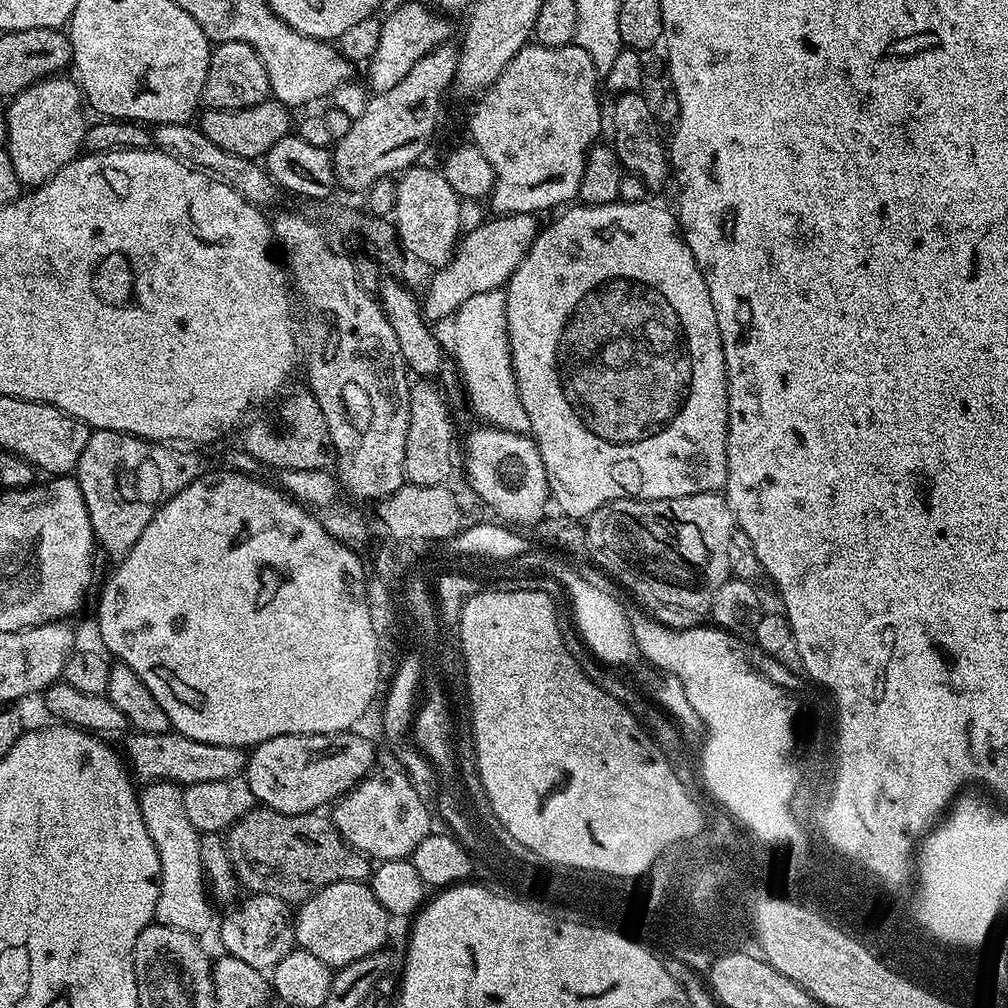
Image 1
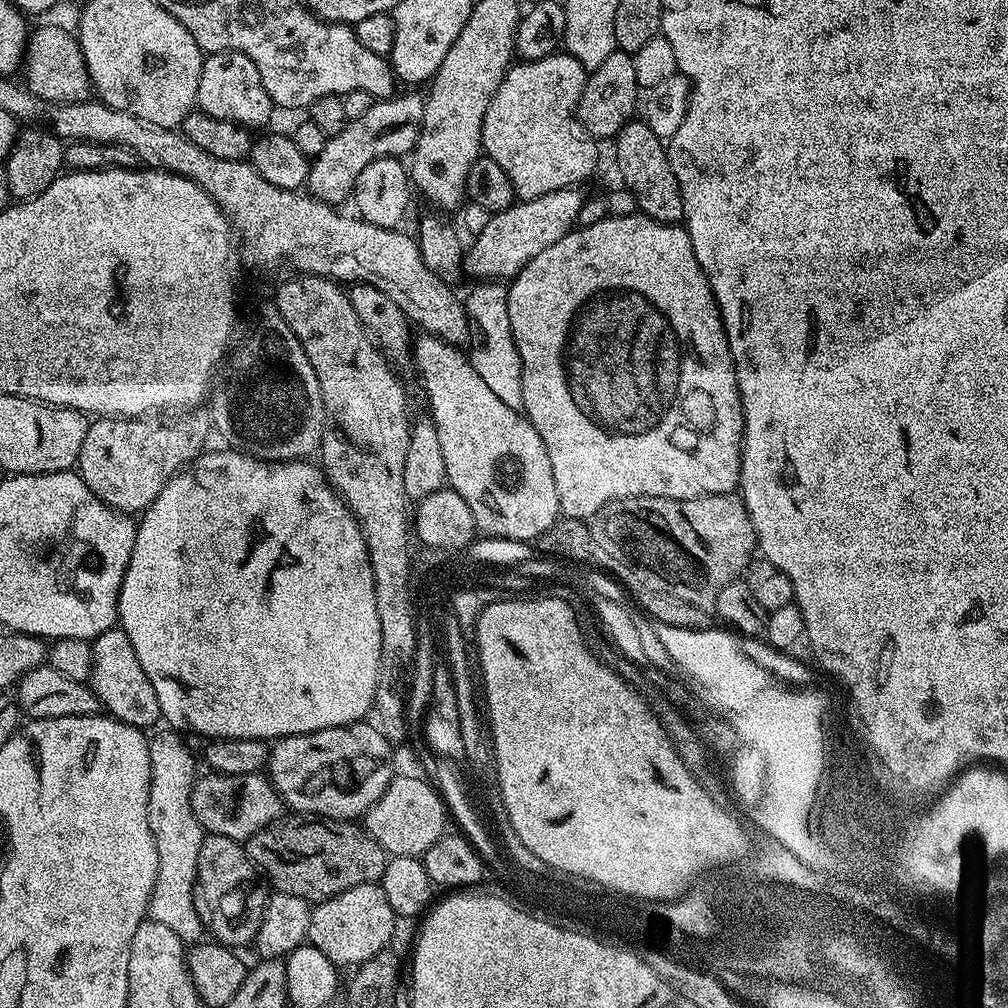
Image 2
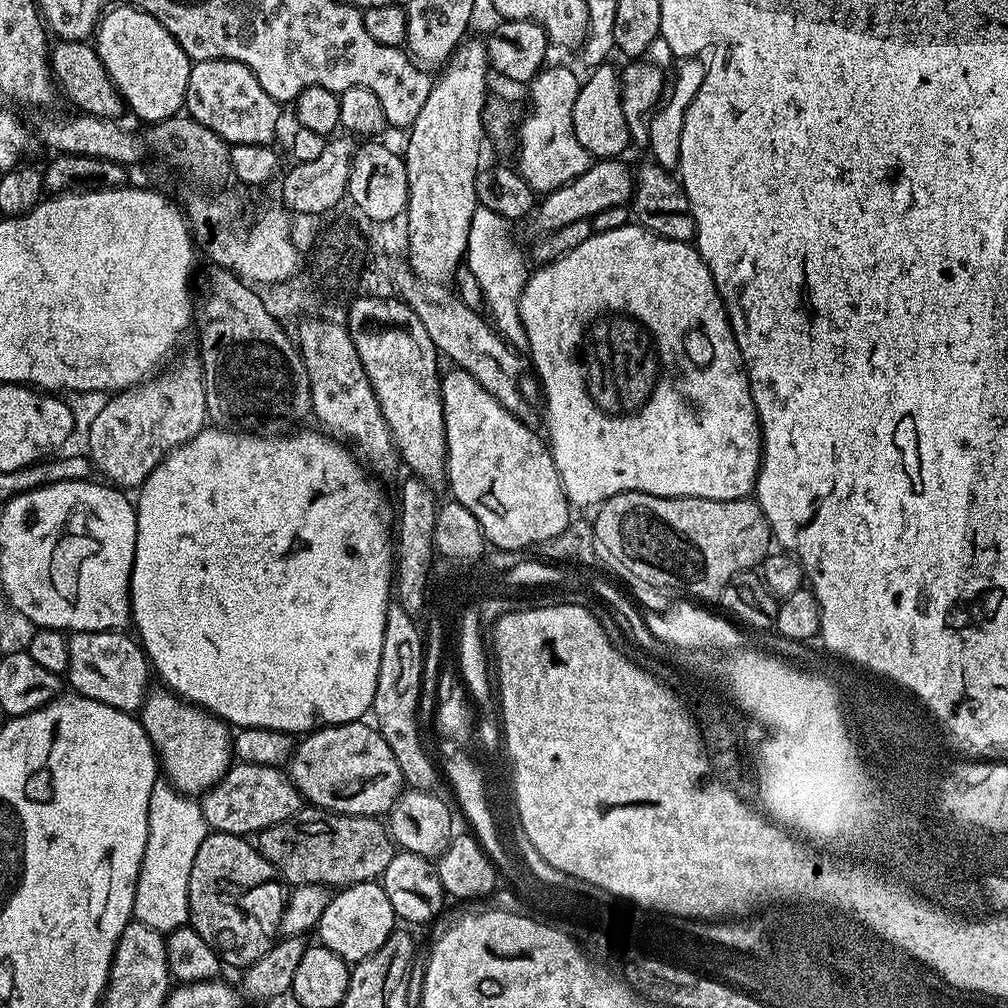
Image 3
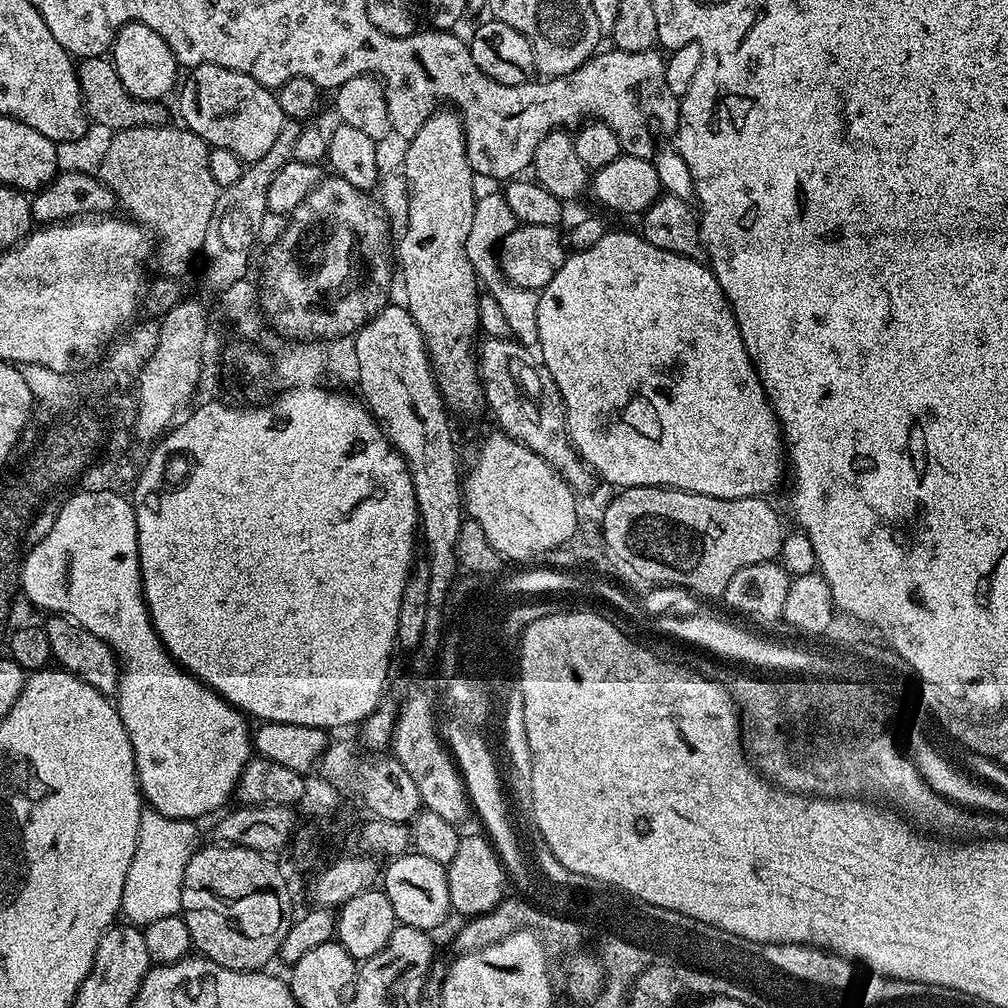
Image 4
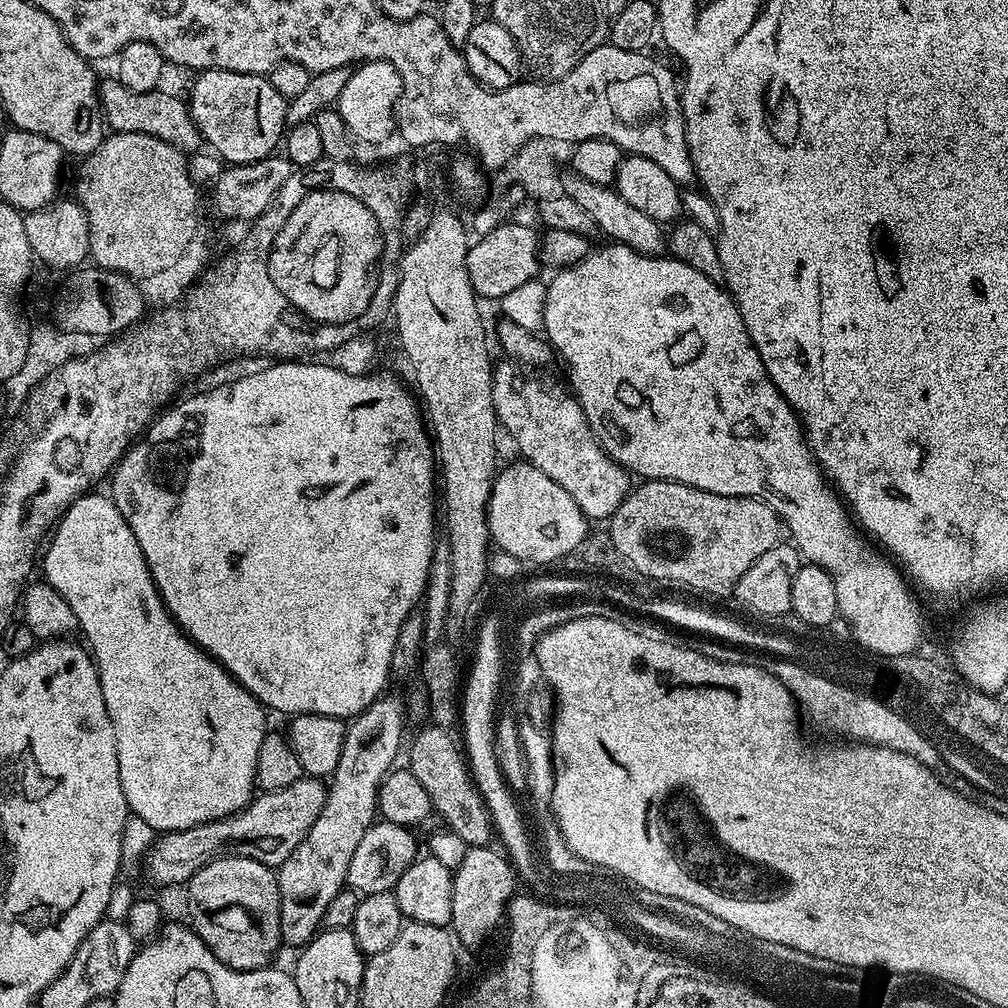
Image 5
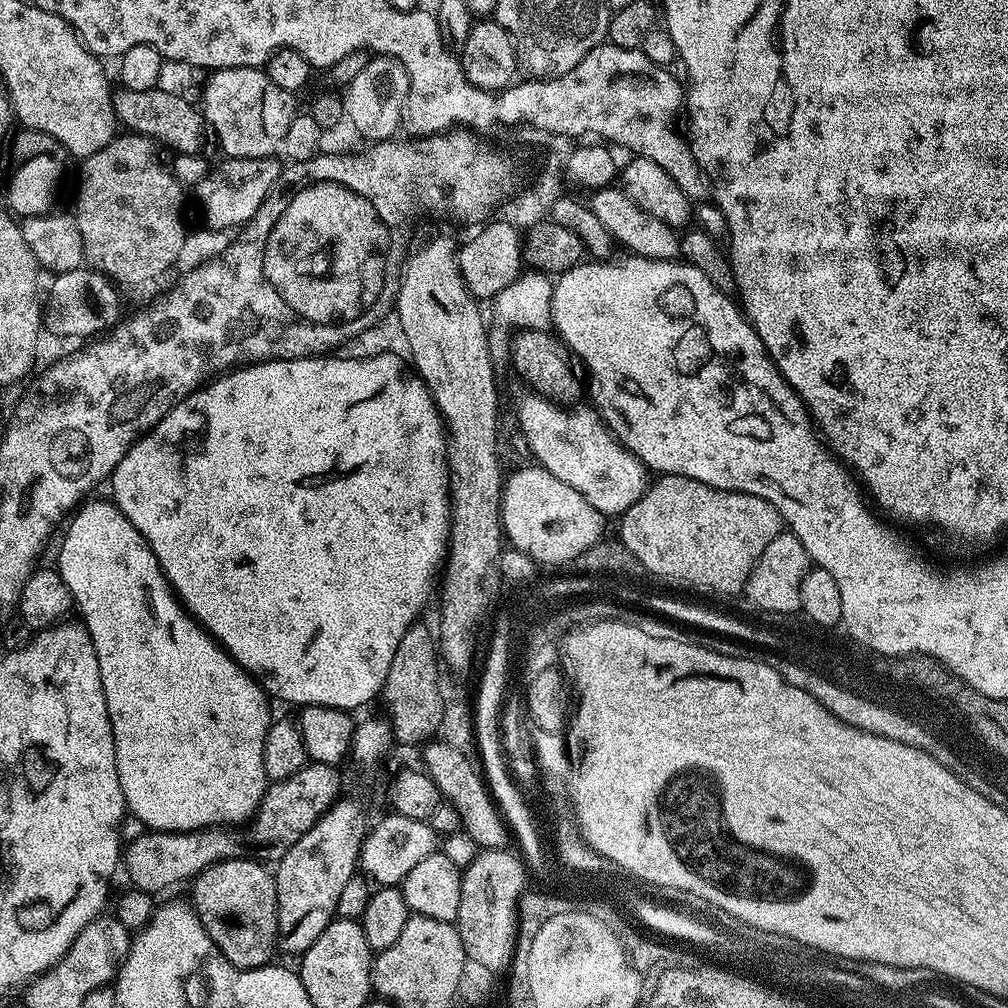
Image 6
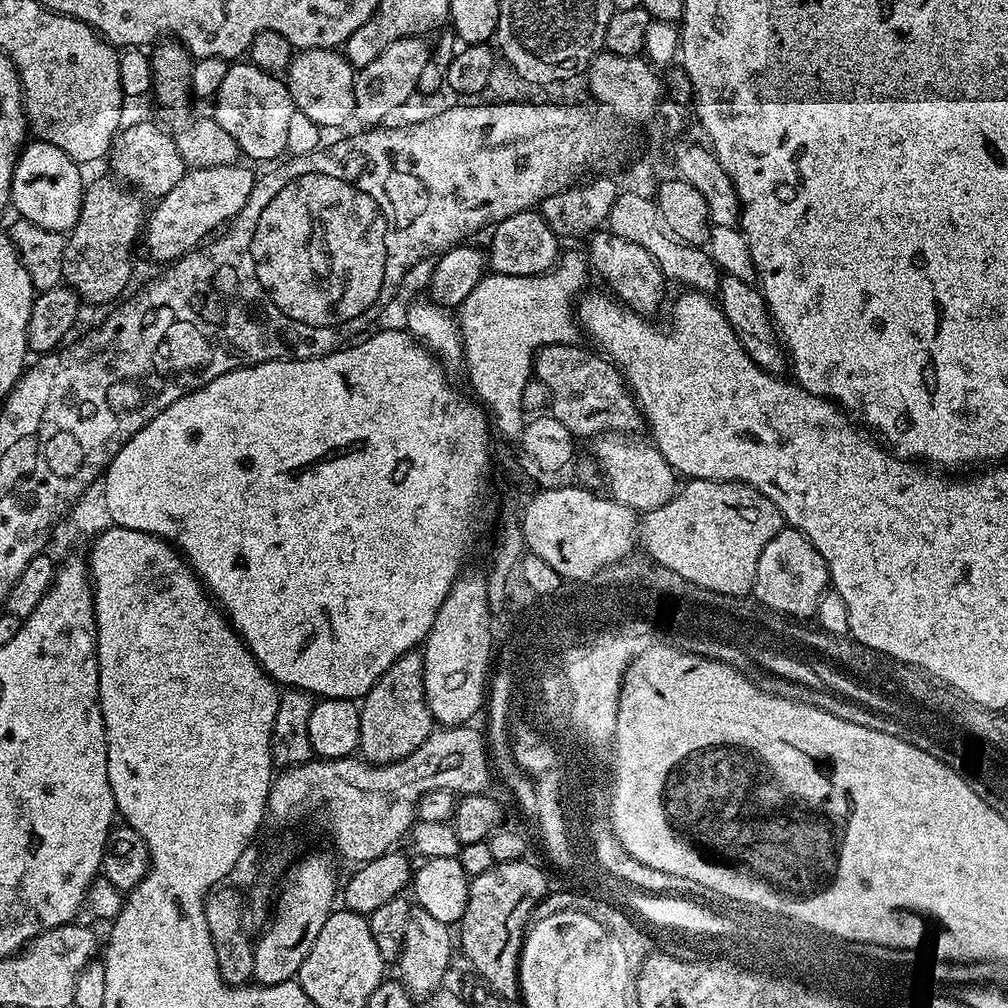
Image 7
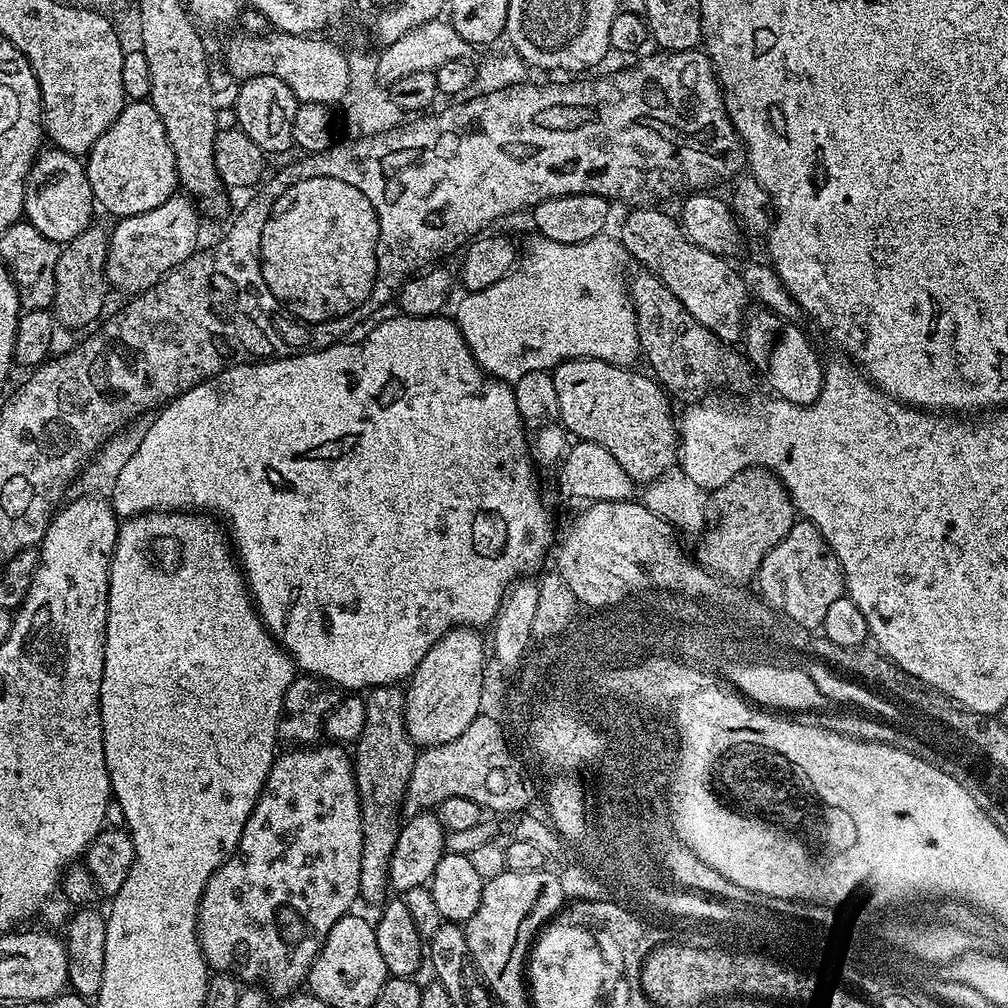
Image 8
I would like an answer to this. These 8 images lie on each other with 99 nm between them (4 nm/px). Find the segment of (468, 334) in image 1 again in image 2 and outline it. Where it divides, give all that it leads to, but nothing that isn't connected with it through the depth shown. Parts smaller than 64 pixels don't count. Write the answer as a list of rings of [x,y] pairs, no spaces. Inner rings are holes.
[[[480,282],[475,285],[477,288],[466,296],[466,311],[468,319],[480,331],[480,336],[484,339],[484,345],[480,348],[480,360],[478,364],[485,373],[497,376],[489,379],[490,391],[506,406],[517,410],[523,409],[522,402],[522,382],[519,380],[522,374],[522,362],[518,354],[518,346],[514,342],[514,334],[510,330],[510,310],[508,309],[508,290],[500,282]]]

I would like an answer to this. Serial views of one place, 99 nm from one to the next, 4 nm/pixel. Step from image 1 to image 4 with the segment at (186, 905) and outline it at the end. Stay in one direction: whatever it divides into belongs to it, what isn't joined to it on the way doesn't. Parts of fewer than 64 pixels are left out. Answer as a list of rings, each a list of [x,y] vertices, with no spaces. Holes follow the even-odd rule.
[[[145,807],[141,811],[134,858],[130,858],[126,886],[122,886],[120,910],[127,923],[143,926],[158,918],[170,918],[181,911],[184,871],[198,844],[196,827],[191,820],[170,818],[153,808]]]

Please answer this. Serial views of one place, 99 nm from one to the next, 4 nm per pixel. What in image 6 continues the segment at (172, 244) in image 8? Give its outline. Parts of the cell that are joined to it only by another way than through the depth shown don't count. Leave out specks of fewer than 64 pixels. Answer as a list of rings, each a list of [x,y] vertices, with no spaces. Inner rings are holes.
[[[271,156],[224,158],[221,161],[221,164],[217,168],[215,165],[194,188],[197,198],[200,199],[200,208],[204,211],[203,223],[209,229],[247,224],[258,210],[258,206],[262,206],[262,202],[276,187],[276,180],[282,171],[281,161]]]

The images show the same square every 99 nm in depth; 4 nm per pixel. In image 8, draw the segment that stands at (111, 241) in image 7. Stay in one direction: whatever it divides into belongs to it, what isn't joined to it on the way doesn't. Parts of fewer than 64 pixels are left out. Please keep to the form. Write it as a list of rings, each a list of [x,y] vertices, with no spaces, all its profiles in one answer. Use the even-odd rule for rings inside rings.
[[[93,226],[82,234],[78,234],[78,238],[74,238],[69,244],[61,247],[58,266],[54,270],[56,285],[51,307],[57,325],[65,324],[68,328],[85,327],[84,329],[87,329],[101,319],[100,311],[104,308],[104,295],[110,292],[106,275],[109,243],[109,233],[103,232],[99,226]]]

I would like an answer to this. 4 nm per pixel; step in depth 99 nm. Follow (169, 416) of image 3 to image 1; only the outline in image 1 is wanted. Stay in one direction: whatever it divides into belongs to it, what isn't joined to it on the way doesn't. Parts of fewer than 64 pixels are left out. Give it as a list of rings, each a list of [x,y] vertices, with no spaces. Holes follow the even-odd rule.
[[[93,431],[76,463],[74,479],[80,483],[97,545],[123,558],[142,538],[142,530],[158,509],[200,475],[202,465],[196,452],[188,446],[143,440],[125,432]]]

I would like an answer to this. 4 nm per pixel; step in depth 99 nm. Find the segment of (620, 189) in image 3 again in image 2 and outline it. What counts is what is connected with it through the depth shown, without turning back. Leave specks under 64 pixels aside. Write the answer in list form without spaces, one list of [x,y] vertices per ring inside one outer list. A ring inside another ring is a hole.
[[[579,186],[554,190],[542,198],[514,202],[506,210],[491,213],[480,233],[467,245],[464,271],[480,282],[508,282],[517,276],[542,250],[550,250],[558,238],[577,227],[576,219],[582,210],[586,193]]]

